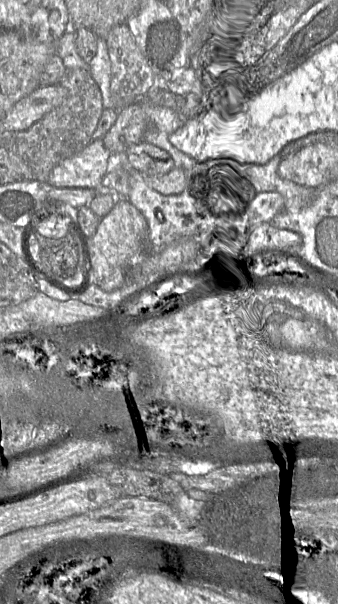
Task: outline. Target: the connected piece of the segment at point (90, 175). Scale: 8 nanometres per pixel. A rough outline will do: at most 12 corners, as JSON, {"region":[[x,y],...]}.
{"region":[[94,138],[57,164],[47,181],[59,188],[96,188],[110,152]]}

